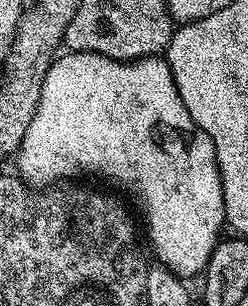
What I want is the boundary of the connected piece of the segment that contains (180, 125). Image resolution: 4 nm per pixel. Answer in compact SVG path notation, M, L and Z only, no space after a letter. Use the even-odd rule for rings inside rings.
M62 52L43 79L37 110L17 148L16 161L16 172L30 187L49 187L73 179L78 169L118 185L125 193L137 192L154 258L182 279L204 274L217 242L222 240L221 228L224 230L227 222L217 152L213 140L191 119L164 56L116 61L98 53Z

